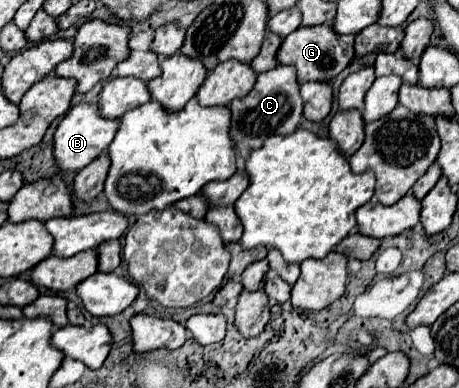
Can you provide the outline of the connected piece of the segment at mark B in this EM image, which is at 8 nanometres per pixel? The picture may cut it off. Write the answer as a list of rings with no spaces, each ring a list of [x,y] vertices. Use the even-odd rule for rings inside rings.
[[[78,104],[68,110],[68,114],[60,120],[56,132],[54,132],[54,162],[60,172],[80,172],[84,166],[88,166],[94,158],[98,158],[112,142],[116,134],[118,122],[106,120],[98,114],[96,104]]]

